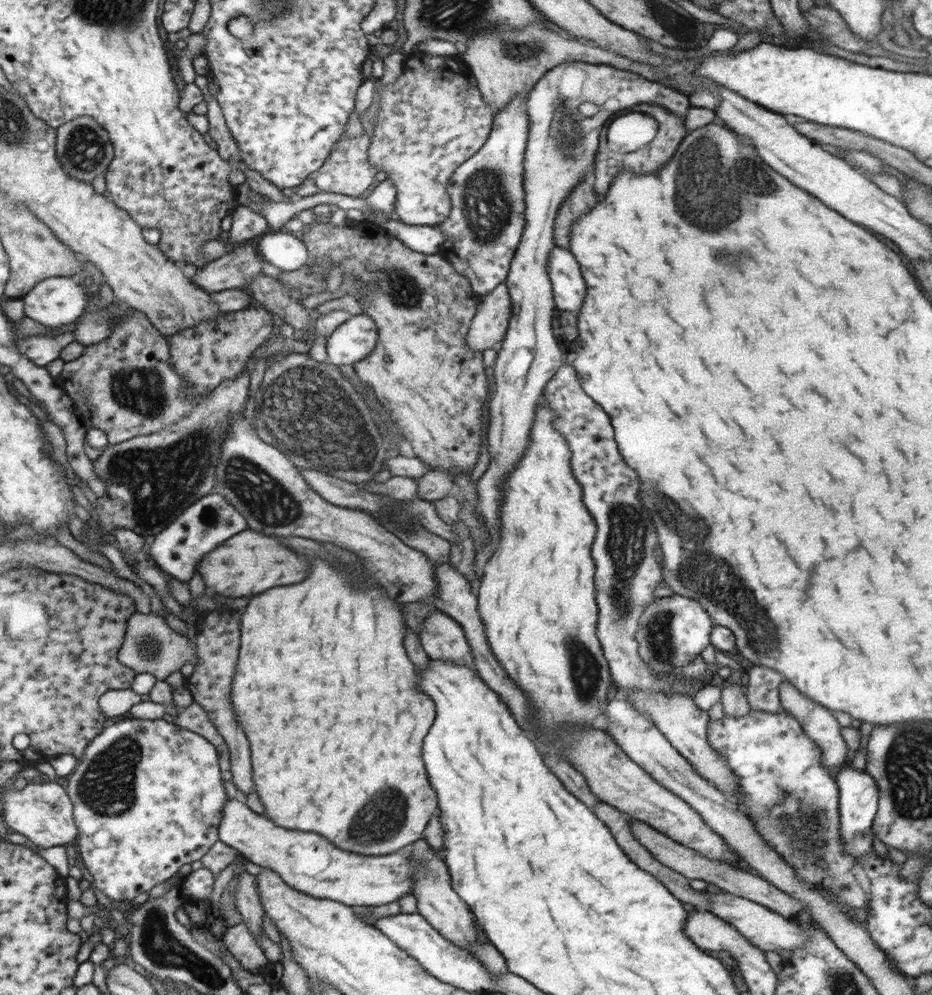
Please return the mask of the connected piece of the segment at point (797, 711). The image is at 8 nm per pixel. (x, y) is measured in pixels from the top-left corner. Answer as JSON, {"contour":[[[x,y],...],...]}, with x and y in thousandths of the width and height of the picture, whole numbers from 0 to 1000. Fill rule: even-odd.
{"contour":[[[845,684],[837,686],[836,689],[837,708],[840,715],[845,716],[849,720],[854,721],[856,728],[861,730],[863,737],[867,739],[867,742],[880,752],[880,759],[882,768],[889,774],[891,772],[902,772],[910,768],[908,766],[908,759],[911,755],[908,745],[903,740],[902,730],[898,726],[897,721],[886,711],[883,711],[880,707],[872,705],[865,698],[862,698],[851,687]]]}

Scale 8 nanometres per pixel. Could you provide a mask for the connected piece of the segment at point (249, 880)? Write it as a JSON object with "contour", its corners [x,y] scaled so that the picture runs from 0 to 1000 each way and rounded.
{"contour":[[[261,876],[255,882],[252,890],[252,913],[260,920],[261,927],[266,931],[270,941],[282,939],[281,922],[284,915],[282,914],[277,889],[274,881],[266,876]]]}

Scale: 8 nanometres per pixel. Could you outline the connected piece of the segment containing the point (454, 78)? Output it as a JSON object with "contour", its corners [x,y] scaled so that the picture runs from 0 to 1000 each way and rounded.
{"contour":[[[454,52],[440,53],[435,57],[432,64],[432,73],[426,82],[421,86],[410,86],[410,88],[403,88],[406,78],[400,77],[402,83],[401,95],[407,95],[407,112],[405,113],[405,120],[400,127],[400,135],[397,138],[396,145],[396,164],[400,165],[401,169],[405,169],[405,173],[414,173],[415,181],[422,185],[422,188],[426,191],[425,199],[425,215],[429,218],[429,221],[433,225],[440,225],[442,227],[455,227],[467,226],[469,227],[475,221],[481,219],[484,212],[484,199],[480,192],[480,184],[482,179],[487,175],[487,172],[497,164],[500,163],[505,157],[509,157],[510,153],[516,150],[516,147],[521,143],[524,136],[526,135],[529,124],[529,113],[527,107],[518,99],[517,93],[514,91],[512,80],[505,73],[505,70],[501,66],[501,63],[494,57],[488,55],[483,56],[465,56],[464,54]]]}

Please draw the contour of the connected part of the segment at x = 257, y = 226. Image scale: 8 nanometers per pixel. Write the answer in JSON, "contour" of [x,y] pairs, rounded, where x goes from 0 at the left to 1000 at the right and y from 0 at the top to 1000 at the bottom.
{"contour":[[[258,205],[248,216],[249,227],[245,233],[245,247],[274,241],[289,230],[286,221],[266,207]]]}

